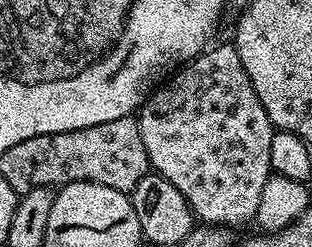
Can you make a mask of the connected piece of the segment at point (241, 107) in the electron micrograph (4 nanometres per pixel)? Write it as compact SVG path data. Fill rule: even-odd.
M223 43L216 51L208 49L190 63L180 66L148 95L137 118L150 170L177 185L181 197L185 197L200 224L239 229L242 223L250 224L254 220L261 201L261 189L265 189L265 181L273 174L269 141L273 141L276 128L271 126L234 45Z

